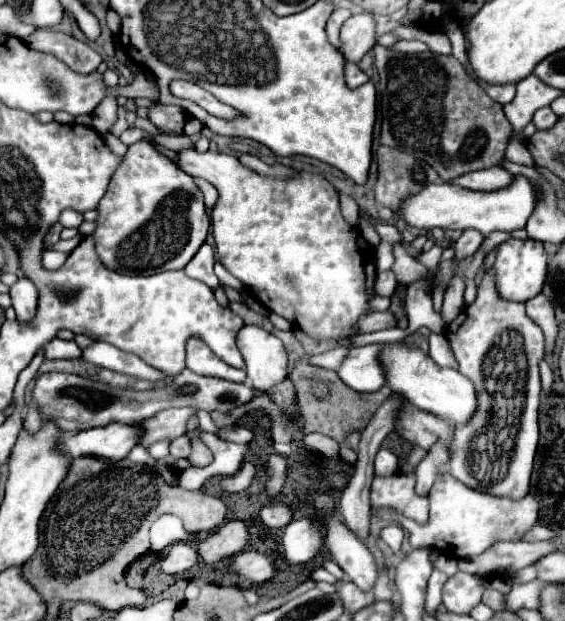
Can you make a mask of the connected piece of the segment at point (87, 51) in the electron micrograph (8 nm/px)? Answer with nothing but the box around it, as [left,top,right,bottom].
[26,29,102,73]

